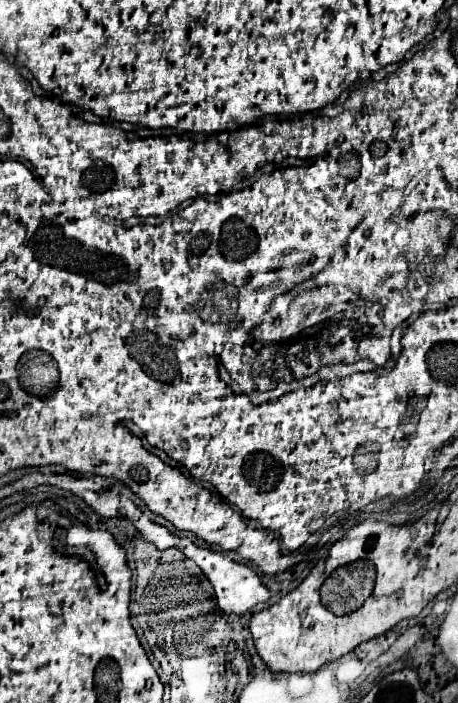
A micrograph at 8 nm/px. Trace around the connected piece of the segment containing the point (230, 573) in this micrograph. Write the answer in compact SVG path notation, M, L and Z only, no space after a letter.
M160 528L158 530L158 550L166 550L166 548L178 548L178 550L182 550L184 556L192 558L202 568L202 572L206 574L206 578L212 582L212 586L216 590L218 606L220 606L220 610L224 614L244 614L252 606L256 606L260 602L266 602L270 598L270 592L262 584L262 580L258 578L256 570L250 568L250 566L246 566L246 564L234 562L228 554L220 554L220 552L210 550L210 548L200 548L192 540L178 538L178 536L170 534L166 528Z

